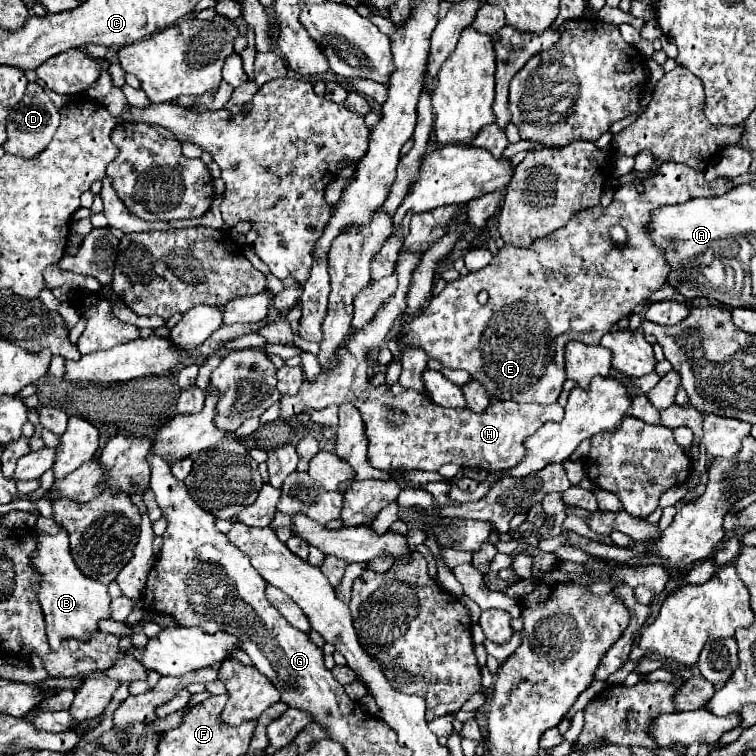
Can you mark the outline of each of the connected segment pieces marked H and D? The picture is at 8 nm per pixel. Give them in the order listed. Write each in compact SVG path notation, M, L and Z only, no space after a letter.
M401 254L397 260L397 278L399 278L399 288L397 294L379 310L377 318L373 318L373 322L369 326L365 326L365 330L357 330L353 332L353 336L349 338L349 342L339 350L339 364L327 372L321 372L313 384L303 384L297 396L281 396L281 418L291 418L299 412L303 412L305 408L327 408L331 404L343 404L345 400L351 400L365 422L367 428L367 458L369 464L373 468L385 470L385 472L407 472L407 470L439 470L443 464L451 462L457 464L459 468L483 468L487 472L495 472L495 470L507 470L517 466L517 462L521 462L527 454L525 448L525 440L545 422L553 420L559 422L563 418L563 408L559 404L519 404L519 402L495 402L491 404L487 410L483 412L473 412L467 408L443 408L435 402L431 402L429 394L421 394L413 388L403 388L399 384L387 386L373 386L371 384L371 376L369 376L369 364L367 364L367 352L373 348L379 348L383 344L383 340L387 338L389 330L393 328L393 322L403 314L405 310L405 290L409 288L409 274L413 272L413 266L417 266L419 262L419 254Z
M27 84L25 96L19 104L9 110L9 122L7 122L7 142L3 144L7 154L19 154L19 156L33 156L39 154L53 138L55 130L59 126L59 110L53 106L49 96L43 92L39 84Z

